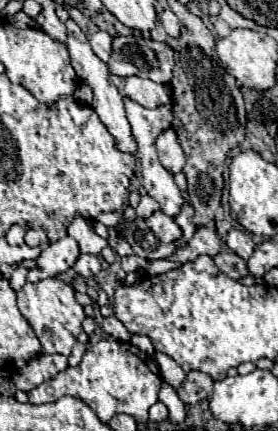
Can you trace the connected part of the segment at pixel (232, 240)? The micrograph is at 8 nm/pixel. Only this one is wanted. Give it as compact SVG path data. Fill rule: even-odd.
M231 229L229 231L227 245L229 245L231 251L235 251L243 259L249 259L253 255L253 249L255 249L255 241L251 239L251 235L241 231L241 229Z

